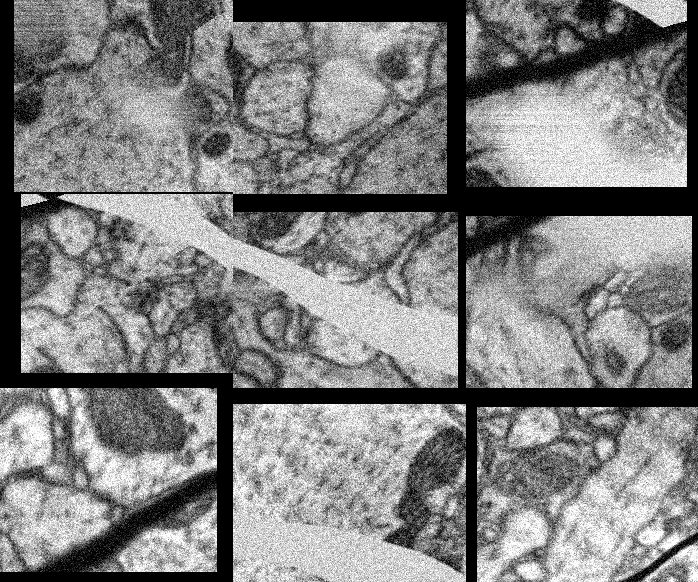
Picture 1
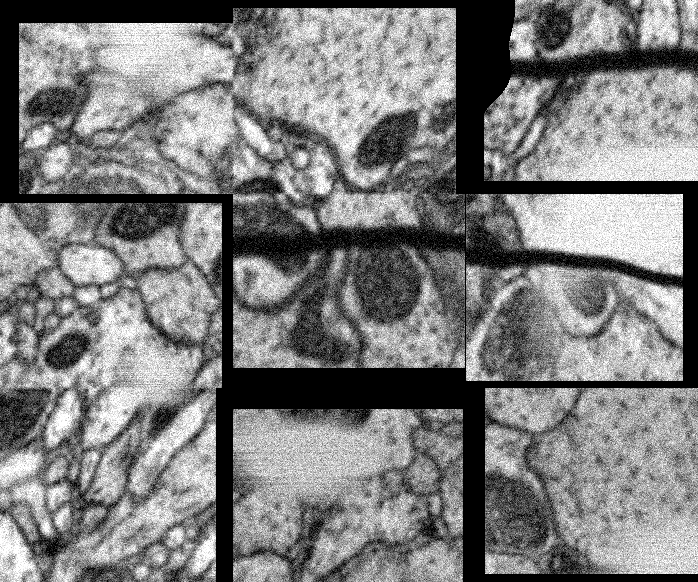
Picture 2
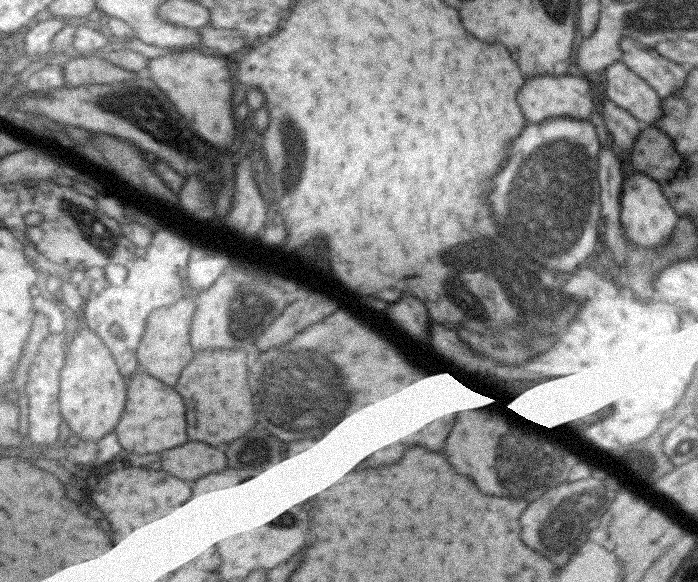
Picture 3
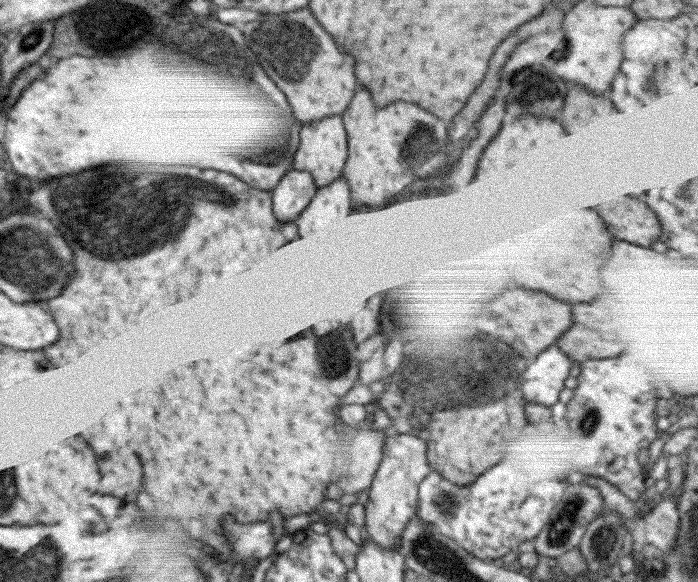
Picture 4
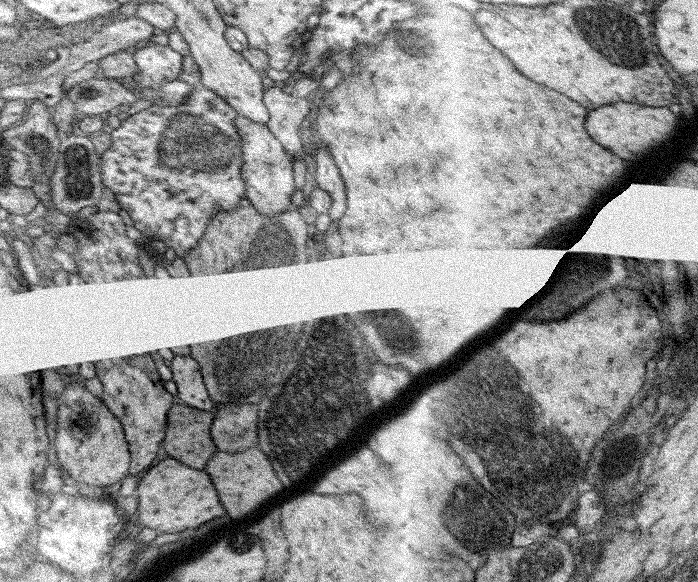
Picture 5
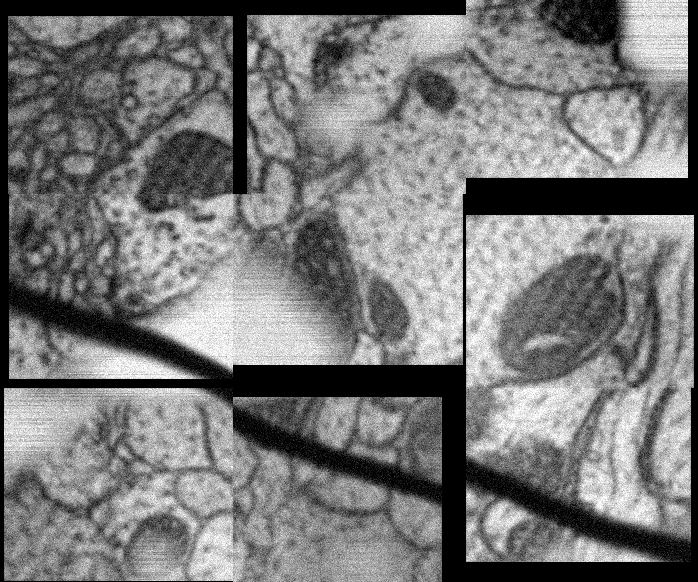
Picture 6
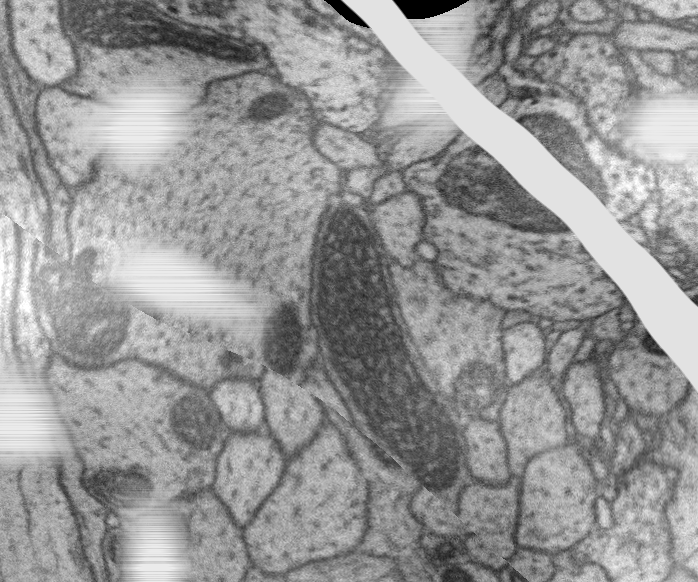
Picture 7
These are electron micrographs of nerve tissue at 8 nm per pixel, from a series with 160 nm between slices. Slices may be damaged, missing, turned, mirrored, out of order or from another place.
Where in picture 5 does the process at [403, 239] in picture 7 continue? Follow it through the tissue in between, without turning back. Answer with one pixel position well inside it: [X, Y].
[268, 166]

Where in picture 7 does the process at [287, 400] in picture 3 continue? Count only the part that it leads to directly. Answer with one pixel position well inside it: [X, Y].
[312, 520]

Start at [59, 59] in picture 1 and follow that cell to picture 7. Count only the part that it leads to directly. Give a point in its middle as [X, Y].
[200, 543]

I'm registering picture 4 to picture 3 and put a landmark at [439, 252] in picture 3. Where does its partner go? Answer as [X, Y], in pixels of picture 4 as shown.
[186, 257]

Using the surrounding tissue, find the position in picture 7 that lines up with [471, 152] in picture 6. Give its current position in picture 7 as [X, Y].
[209, 161]

